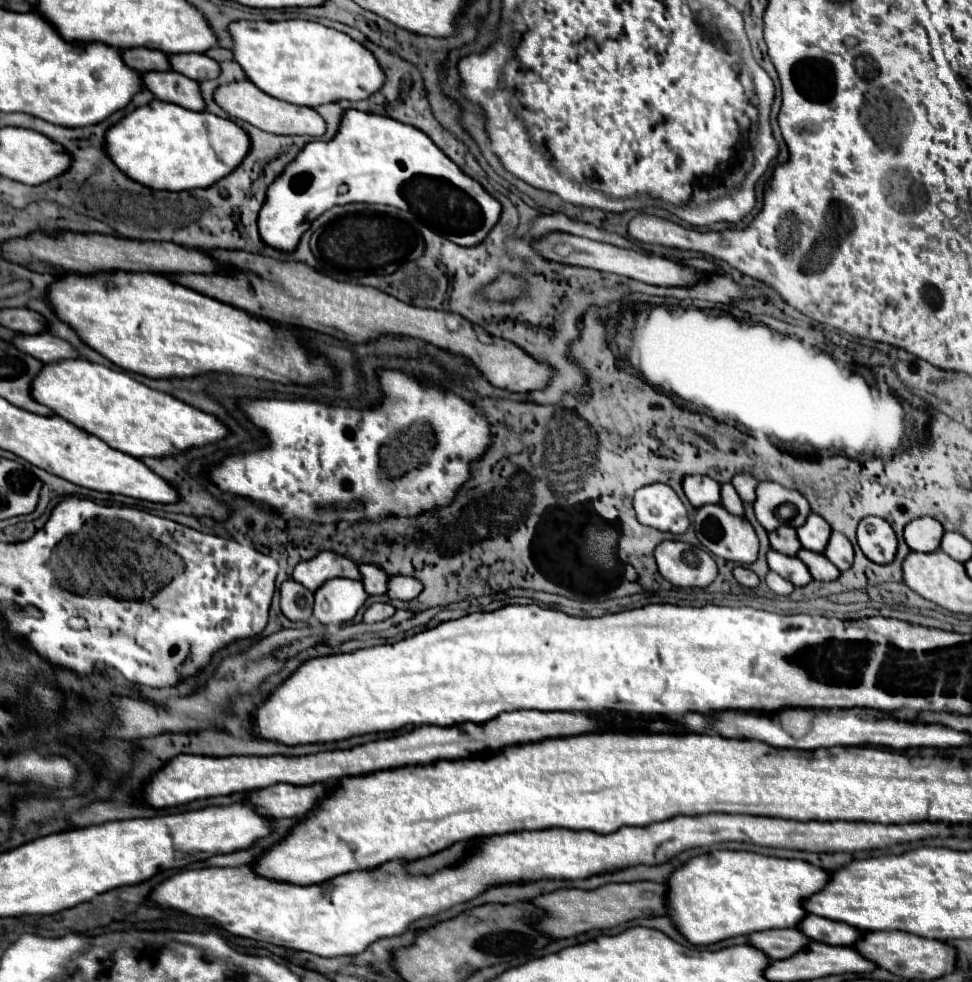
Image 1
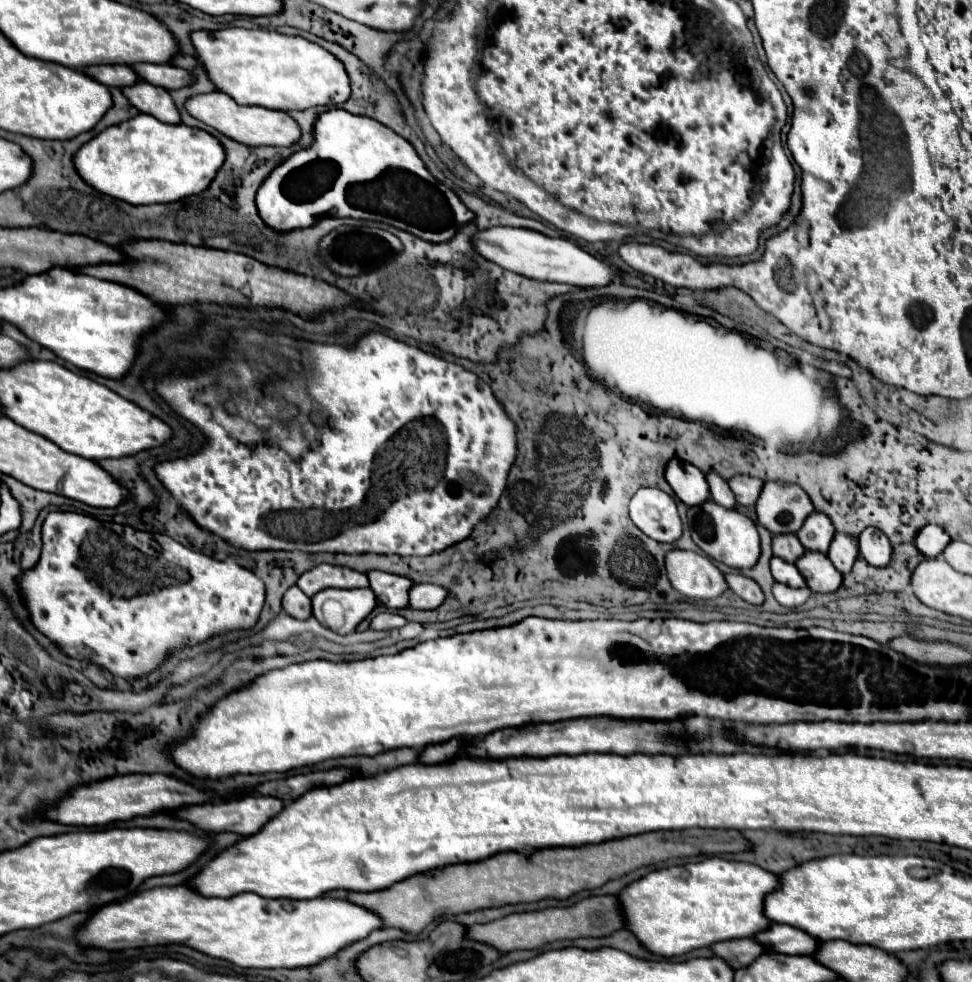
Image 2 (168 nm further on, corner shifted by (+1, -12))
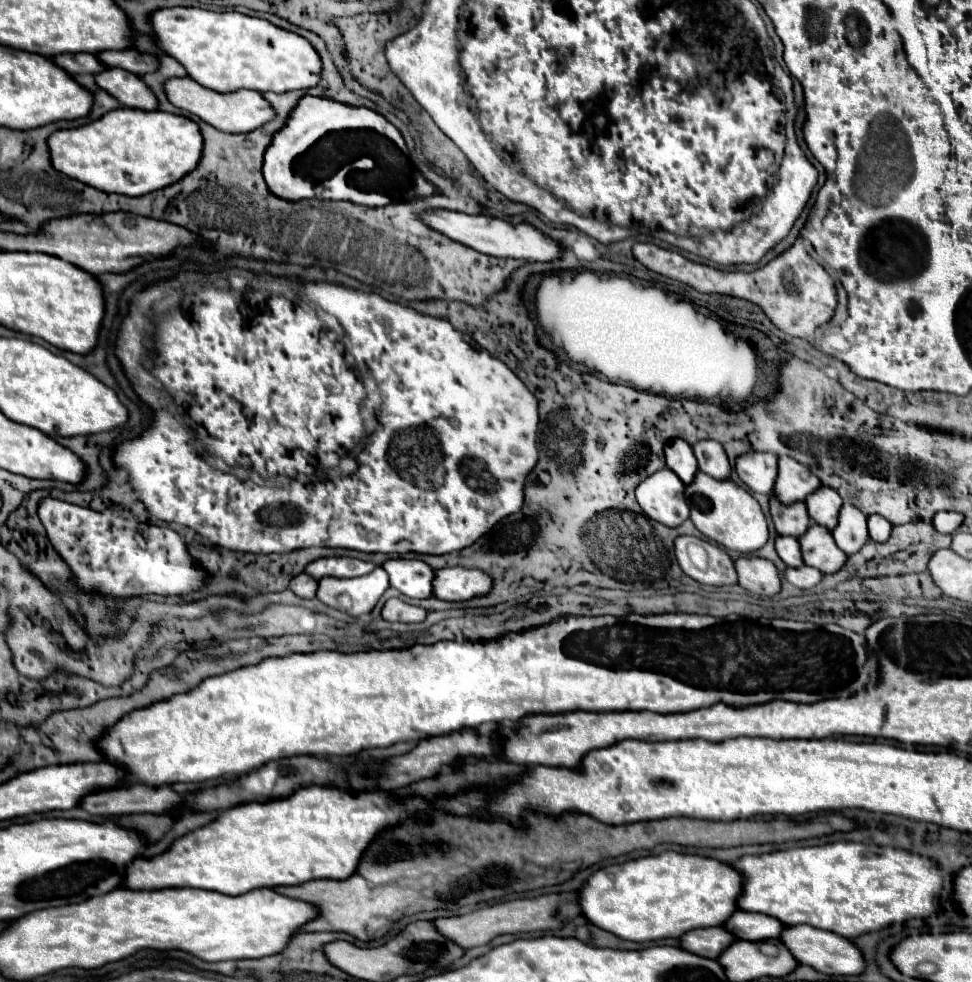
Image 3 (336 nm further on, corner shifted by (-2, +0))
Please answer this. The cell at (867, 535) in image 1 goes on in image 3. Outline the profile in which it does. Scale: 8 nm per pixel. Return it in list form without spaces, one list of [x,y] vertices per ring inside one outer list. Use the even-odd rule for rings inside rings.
[[[880,514],[868,516],[868,532],[874,542],[886,542],[890,536],[890,530],[892,530],[892,524],[884,516]]]

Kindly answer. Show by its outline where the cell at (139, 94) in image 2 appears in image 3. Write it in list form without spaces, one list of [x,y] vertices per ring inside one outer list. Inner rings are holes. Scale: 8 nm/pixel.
[[[108,68],[104,72],[94,74],[94,80],[98,88],[114,96],[126,108],[138,108],[138,110],[156,108],[156,96],[136,74],[130,74],[120,68]]]

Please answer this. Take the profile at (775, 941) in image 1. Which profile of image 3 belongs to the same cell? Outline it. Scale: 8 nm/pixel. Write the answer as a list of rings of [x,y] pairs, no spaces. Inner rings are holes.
[[[714,926],[714,928],[702,928],[702,930],[698,928],[692,932],[686,932],[680,938],[678,946],[704,958],[718,958],[720,952],[728,948],[732,942],[734,942],[734,936],[726,928]]]

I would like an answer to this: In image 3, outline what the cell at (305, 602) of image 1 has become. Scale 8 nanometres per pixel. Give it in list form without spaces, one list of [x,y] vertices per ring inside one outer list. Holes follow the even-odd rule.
[[[302,572],[290,580],[290,590],[302,598],[314,598],[316,588],[318,588],[318,582],[312,576],[308,576],[306,572]]]

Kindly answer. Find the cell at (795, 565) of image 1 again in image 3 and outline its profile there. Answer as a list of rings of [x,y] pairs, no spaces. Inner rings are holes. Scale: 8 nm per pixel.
[[[776,536],[776,552],[784,560],[786,566],[798,568],[804,564],[798,538],[794,538],[794,536]]]

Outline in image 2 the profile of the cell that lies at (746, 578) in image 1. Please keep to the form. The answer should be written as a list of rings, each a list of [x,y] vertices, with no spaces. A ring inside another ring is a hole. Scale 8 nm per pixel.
[[[727,574],[725,576],[729,588],[743,600],[751,602],[751,604],[761,604],[763,602],[763,592],[759,588],[759,584],[751,578],[745,578],[741,574]]]

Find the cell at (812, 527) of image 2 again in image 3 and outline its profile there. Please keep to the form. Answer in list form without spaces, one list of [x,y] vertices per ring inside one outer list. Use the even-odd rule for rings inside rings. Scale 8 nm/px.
[[[820,486],[816,492],[812,492],[812,496],[808,496],[806,506],[812,522],[826,526],[828,530],[834,530],[842,508],[842,498],[836,490],[832,490],[830,486]]]

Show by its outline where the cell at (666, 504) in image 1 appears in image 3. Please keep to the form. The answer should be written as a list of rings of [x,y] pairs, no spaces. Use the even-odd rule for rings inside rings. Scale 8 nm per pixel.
[[[668,468],[646,478],[636,488],[636,498],[652,520],[672,528],[690,516],[690,508],[684,500],[684,482]]]

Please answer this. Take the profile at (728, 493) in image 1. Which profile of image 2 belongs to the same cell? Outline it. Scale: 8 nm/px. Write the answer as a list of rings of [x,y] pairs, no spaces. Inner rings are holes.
[[[707,474],[707,482],[709,482],[709,490],[711,490],[711,500],[721,504],[723,508],[733,510],[737,506],[735,502],[735,494],[731,492],[731,488],[727,486],[727,482],[719,476],[719,474]]]

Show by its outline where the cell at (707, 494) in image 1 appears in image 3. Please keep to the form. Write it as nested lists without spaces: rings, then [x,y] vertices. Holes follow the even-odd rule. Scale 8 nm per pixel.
[[[676,438],[664,446],[664,454],[666,454],[666,466],[672,472],[676,472],[684,484],[690,484],[694,480],[694,474],[698,472],[698,462],[692,452],[692,446],[682,438]]]

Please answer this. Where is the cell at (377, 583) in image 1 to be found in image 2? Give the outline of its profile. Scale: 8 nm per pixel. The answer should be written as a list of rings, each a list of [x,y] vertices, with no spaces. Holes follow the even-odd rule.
[[[377,570],[369,572],[367,576],[371,582],[371,590],[377,596],[377,604],[381,604],[389,610],[407,606],[407,592],[413,586],[413,582],[409,578],[389,574],[389,572],[377,572]]]

